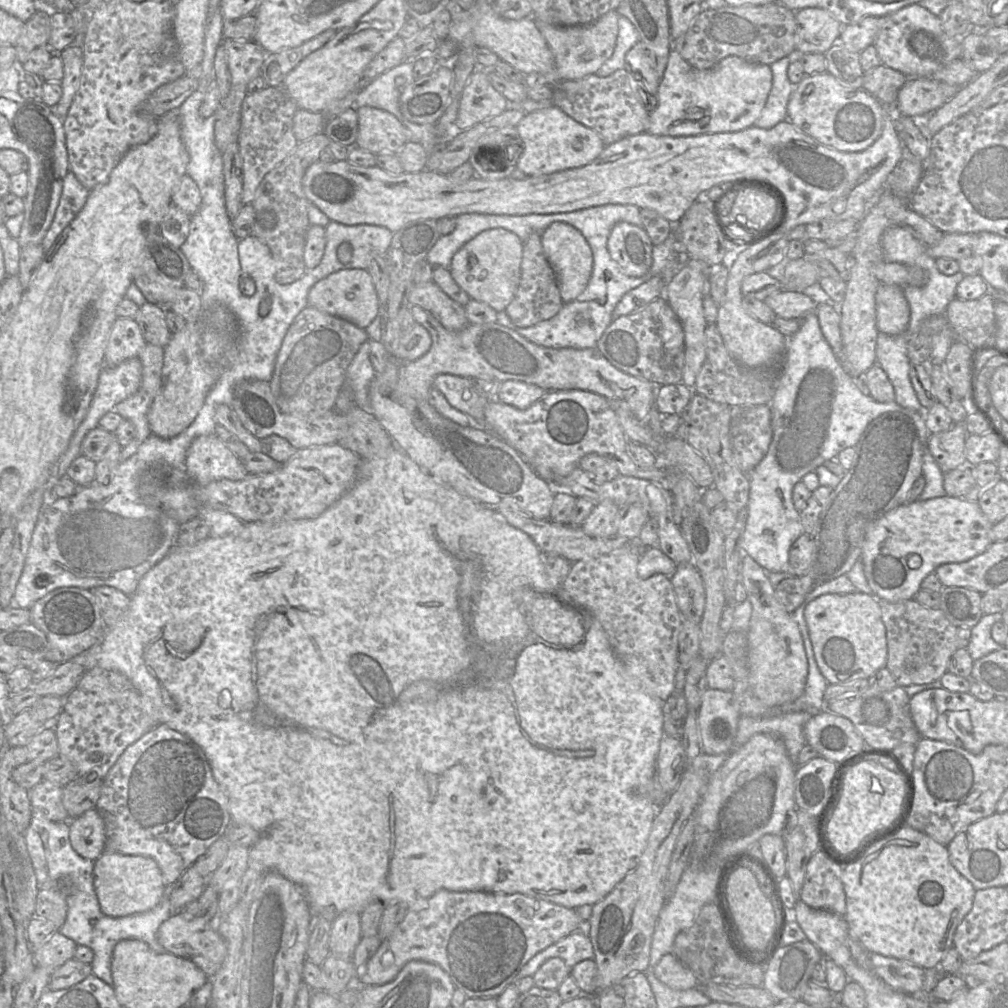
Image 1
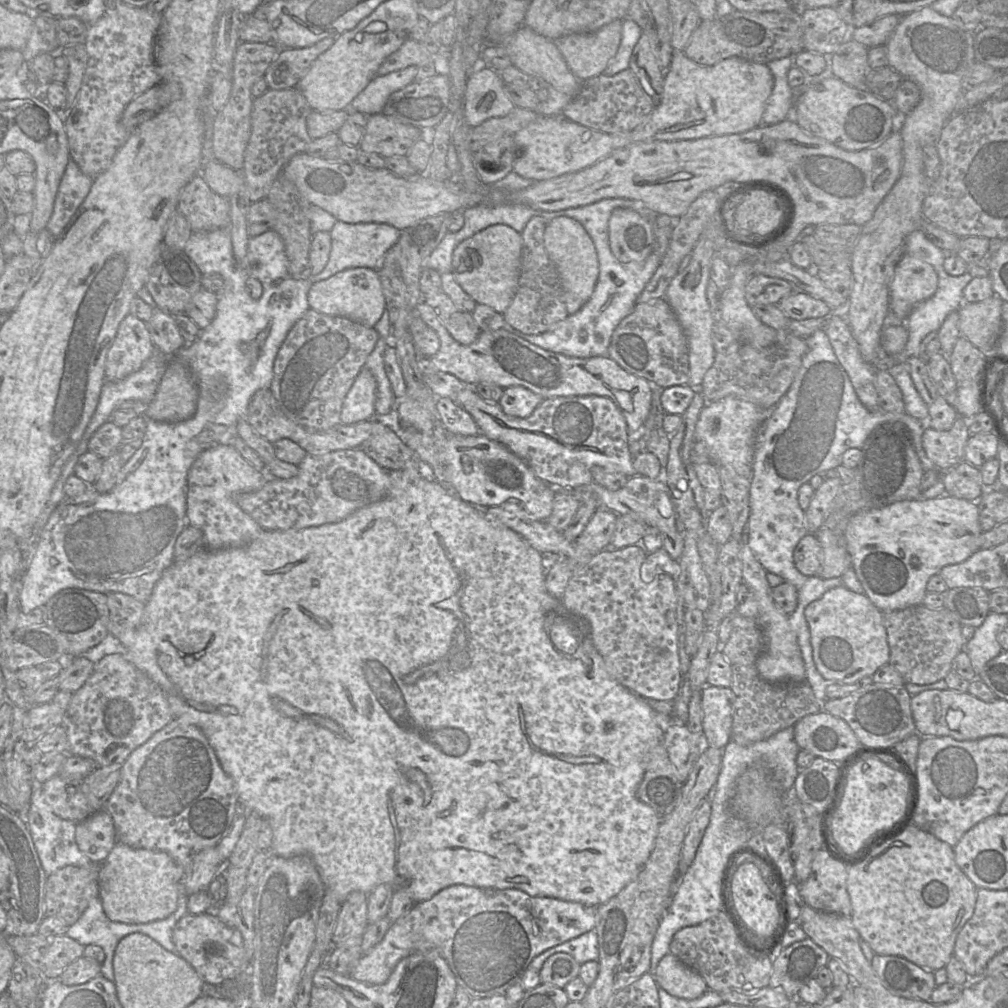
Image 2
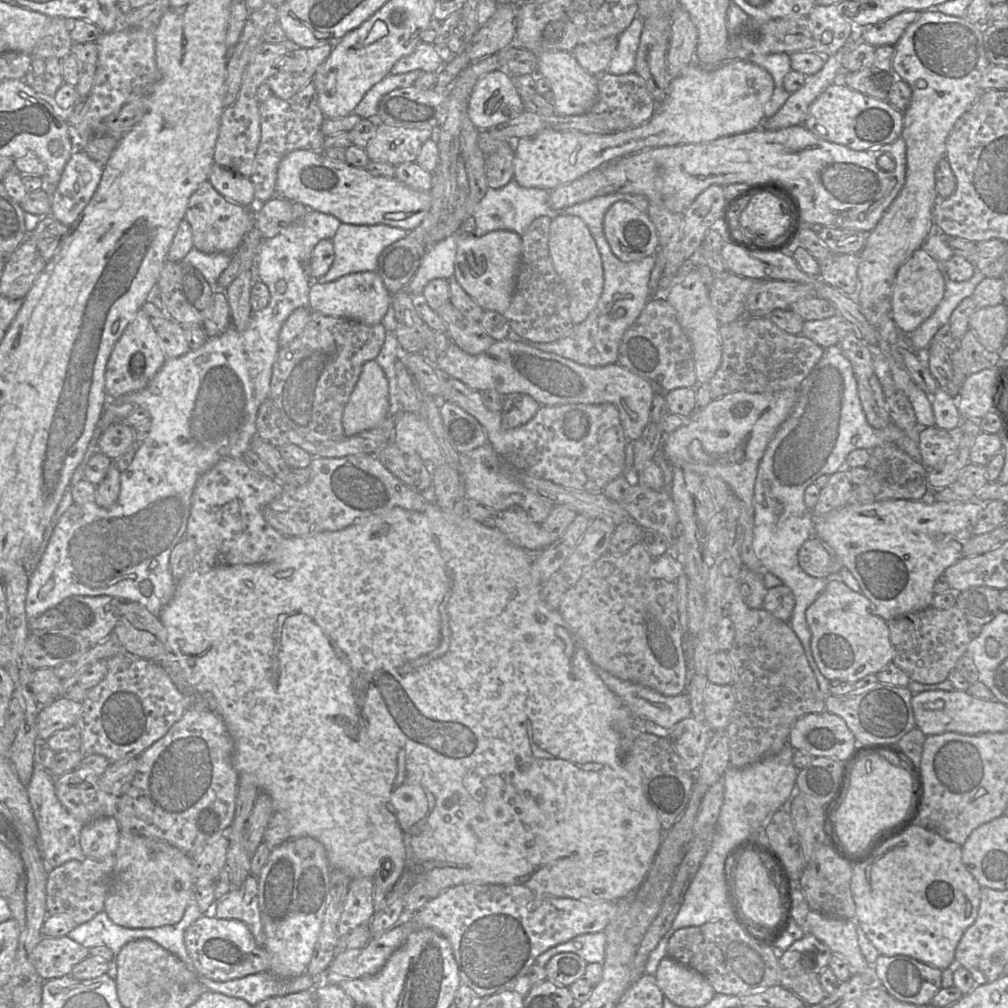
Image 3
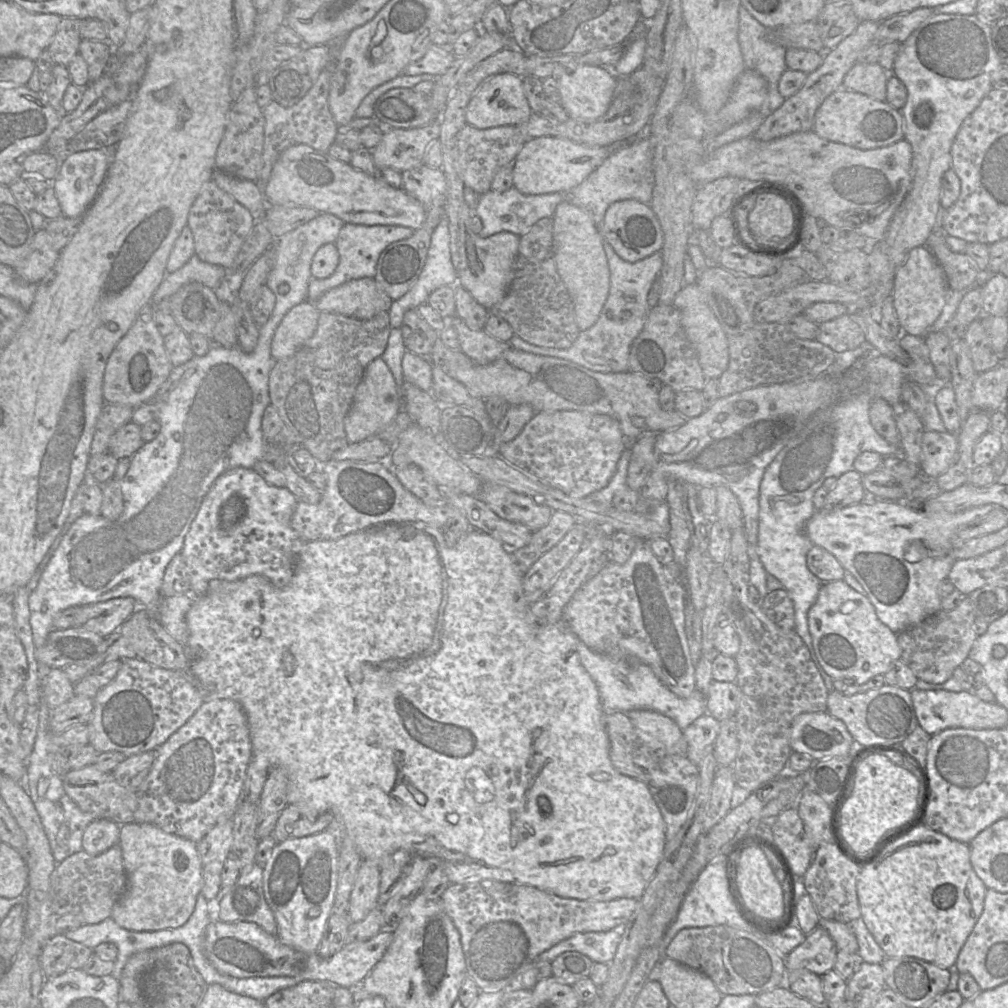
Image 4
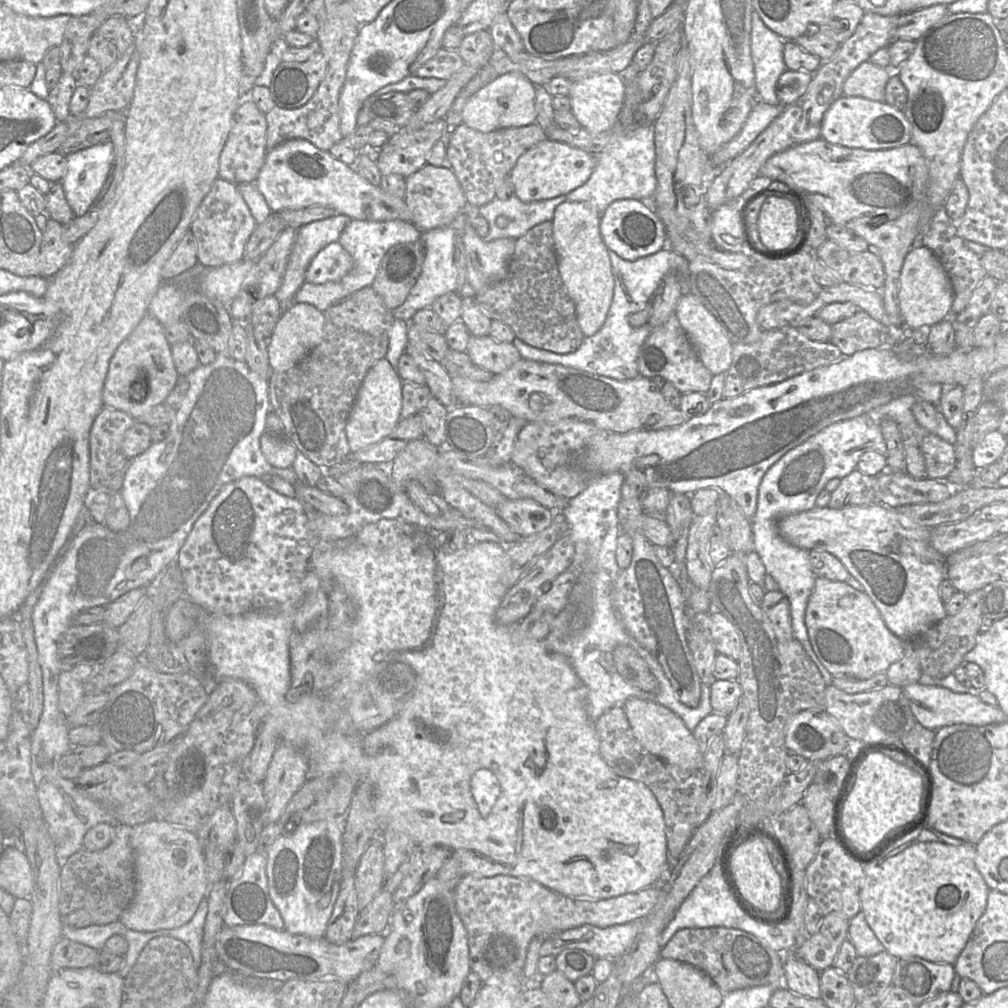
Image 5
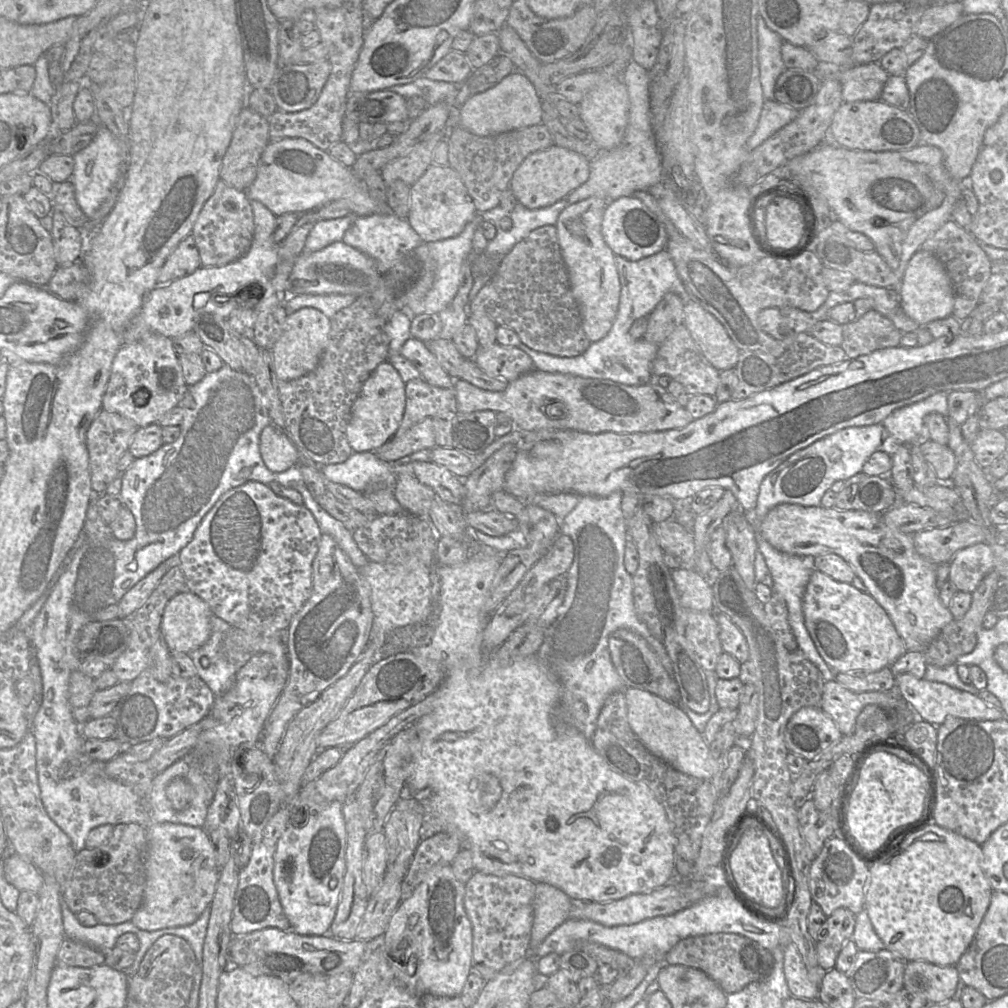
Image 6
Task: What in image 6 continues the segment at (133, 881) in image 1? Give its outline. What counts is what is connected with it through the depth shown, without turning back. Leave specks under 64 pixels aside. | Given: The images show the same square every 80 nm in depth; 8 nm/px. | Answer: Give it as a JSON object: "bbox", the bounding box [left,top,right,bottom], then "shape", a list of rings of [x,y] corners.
{"bbox":[130,822,220,931],"shape":[[[164,822],[148,826],[146,835],[144,897],[130,921],[145,931],[192,924],[210,906],[220,872],[208,833],[203,828]]]}

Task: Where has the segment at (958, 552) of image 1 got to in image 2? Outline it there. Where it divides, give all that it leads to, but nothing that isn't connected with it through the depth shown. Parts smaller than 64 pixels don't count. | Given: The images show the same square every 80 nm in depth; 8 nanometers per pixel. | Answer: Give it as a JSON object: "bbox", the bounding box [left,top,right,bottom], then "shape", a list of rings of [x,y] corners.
{"bbox":[845,494,984,612],"shape":[[[944,494],[943,496],[931,499],[916,498],[898,501],[880,508],[859,512],[850,518],[845,530],[845,540],[846,548],[851,558],[851,567],[854,569],[855,574],[860,581],[865,591],[865,595],[881,612],[890,612],[922,604],[922,600],[927,593],[926,585],[931,576],[938,574],[946,565],[963,562],[977,550],[984,550],[979,549],[979,536],[981,533],[982,530],[979,523],[979,508],[977,501],[968,501]]]}

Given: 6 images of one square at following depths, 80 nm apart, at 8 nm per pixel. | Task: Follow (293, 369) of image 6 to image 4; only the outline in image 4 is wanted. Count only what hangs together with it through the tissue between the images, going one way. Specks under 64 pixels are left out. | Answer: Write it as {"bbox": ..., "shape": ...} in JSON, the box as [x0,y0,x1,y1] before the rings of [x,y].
{"bbox":[271,301,319,361],"shape":[[[304,301],[291,308],[278,325],[271,344],[271,355],[274,361],[279,361],[292,356],[316,331],[319,311],[314,303]]]}

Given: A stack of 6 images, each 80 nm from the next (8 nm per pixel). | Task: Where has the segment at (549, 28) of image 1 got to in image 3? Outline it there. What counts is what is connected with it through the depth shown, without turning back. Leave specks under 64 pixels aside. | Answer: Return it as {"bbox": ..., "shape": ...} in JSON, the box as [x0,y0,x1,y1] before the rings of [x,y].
{"bbox":[570,36,618,76],"shape":[[[612,36],[598,42],[577,45],[570,53],[589,74],[599,76],[606,72],[617,46],[618,37]]]}

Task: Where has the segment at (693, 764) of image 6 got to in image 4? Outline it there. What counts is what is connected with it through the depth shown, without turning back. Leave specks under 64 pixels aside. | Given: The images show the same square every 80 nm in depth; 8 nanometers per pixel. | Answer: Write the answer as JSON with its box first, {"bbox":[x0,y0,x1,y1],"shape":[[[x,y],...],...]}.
{"bbox":[626,710,687,756],"shape":[[[632,710],[626,713],[633,725],[657,738],[669,753],[686,756],[687,742],[682,730],[670,718],[652,710]]]}

